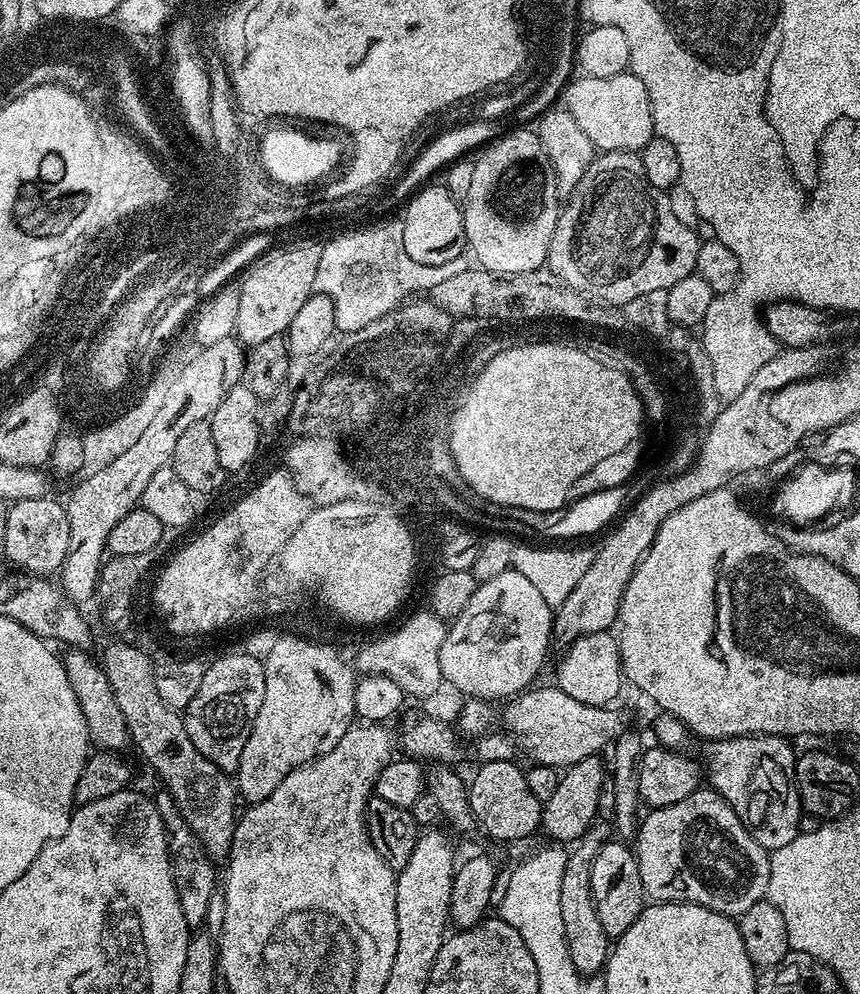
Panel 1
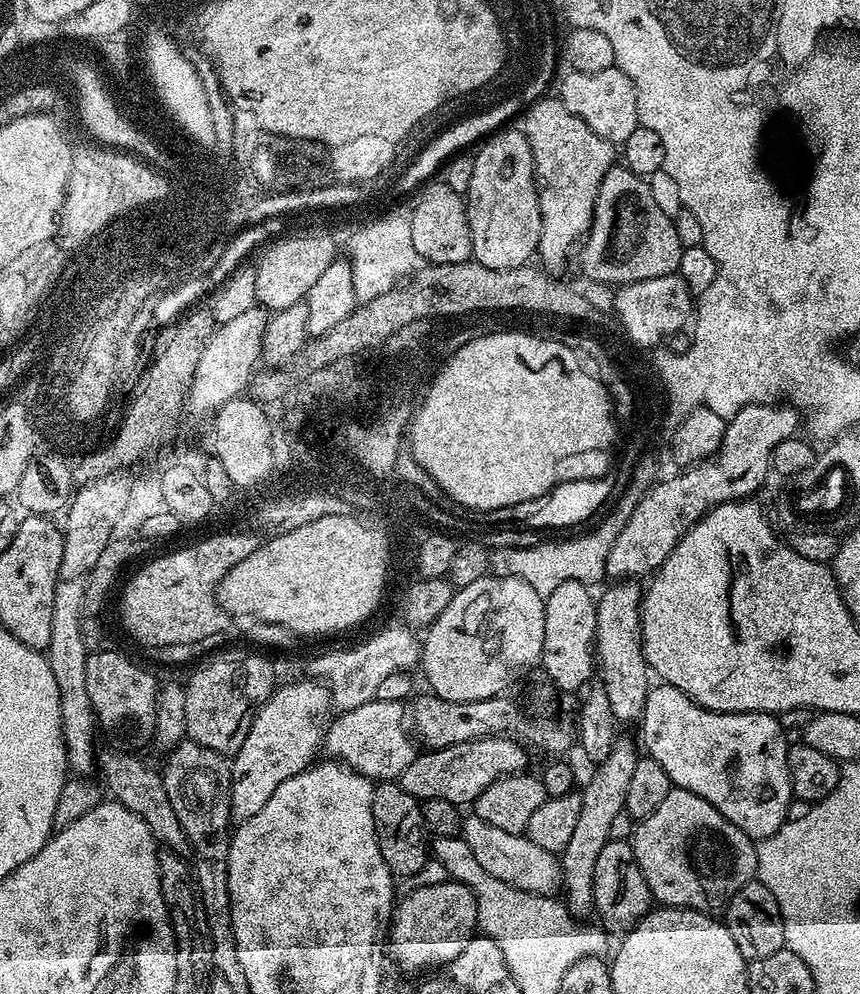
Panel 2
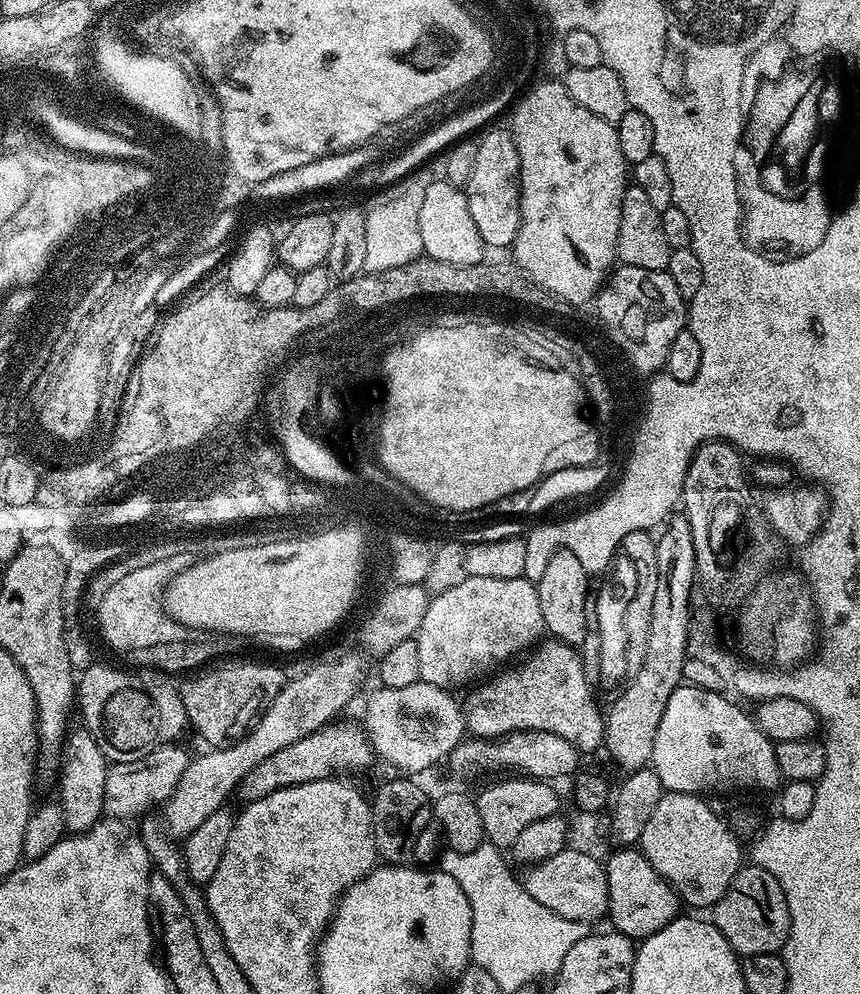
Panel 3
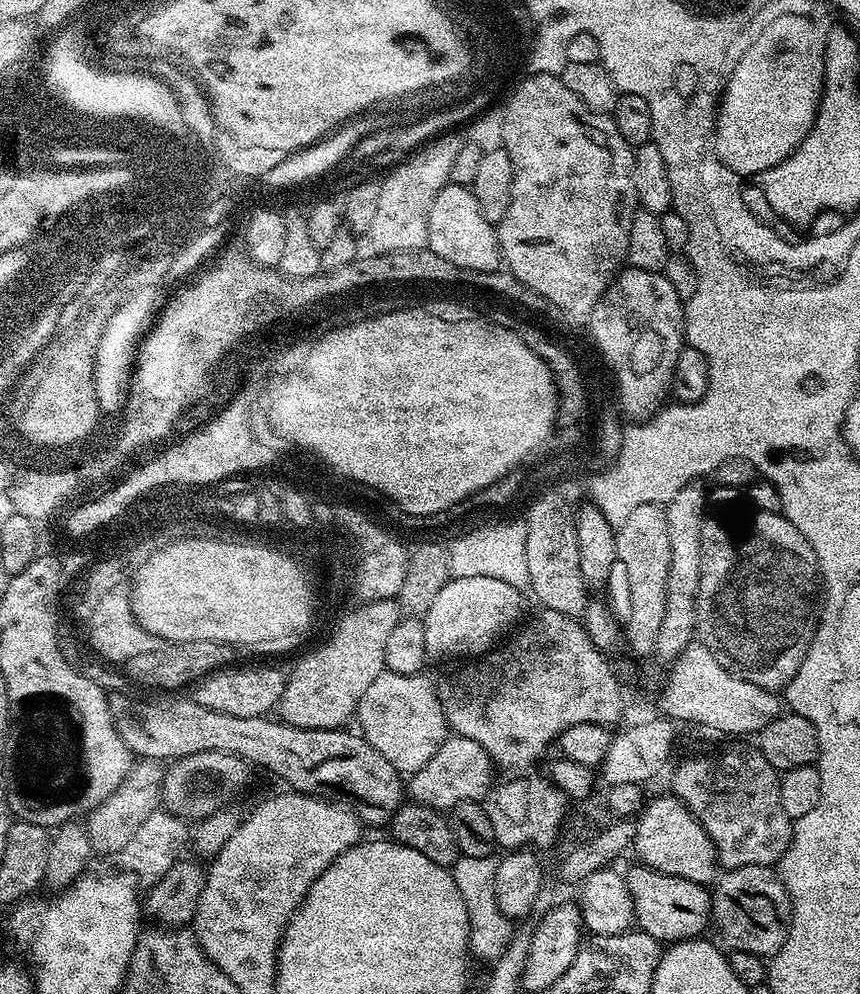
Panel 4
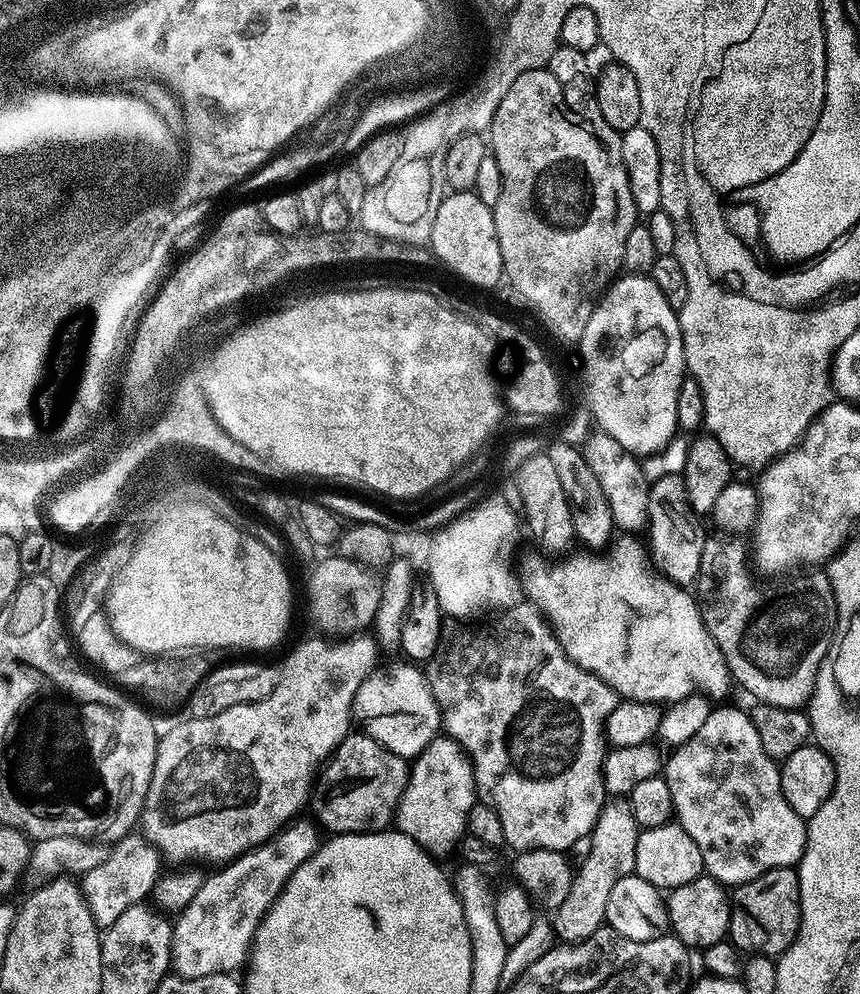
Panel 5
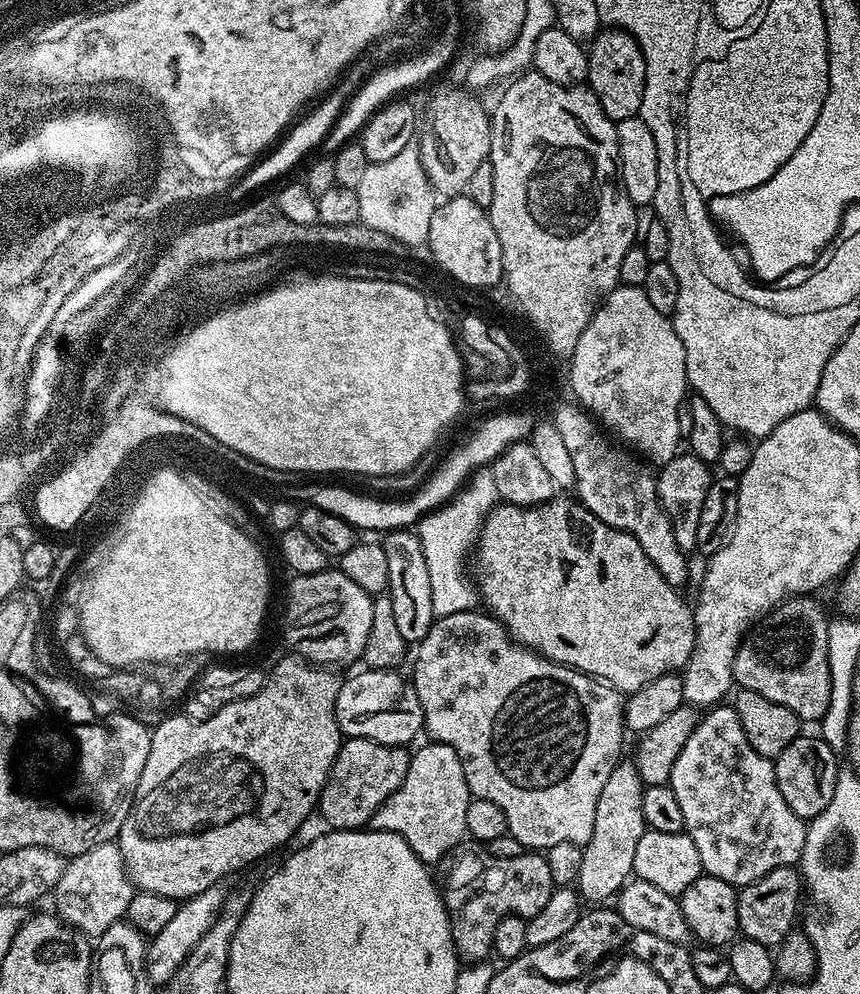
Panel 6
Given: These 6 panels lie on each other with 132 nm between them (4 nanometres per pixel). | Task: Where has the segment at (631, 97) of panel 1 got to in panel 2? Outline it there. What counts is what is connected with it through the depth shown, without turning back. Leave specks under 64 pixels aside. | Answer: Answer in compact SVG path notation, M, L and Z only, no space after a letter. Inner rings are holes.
M615 66L606 70L598 70L598 74L582 74L581 72L565 71L565 76L560 80L558 98L594 134L606 138L613 146L622 146L634 130L641 127L638 118L638 94L634 90L634 82L626 78L622 69Z

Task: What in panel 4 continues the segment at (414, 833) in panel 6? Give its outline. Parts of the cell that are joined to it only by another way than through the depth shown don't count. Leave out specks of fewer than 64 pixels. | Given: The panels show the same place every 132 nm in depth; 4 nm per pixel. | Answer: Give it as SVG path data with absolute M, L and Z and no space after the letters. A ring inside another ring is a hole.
M452 734L442 742L442 746L438 746L434 758L430 758L422 770L411 773L406 792L415 803L437 810L451 810L467 800L483 801L494 787L492 772L494 773L492 760L486 750L478 746L478 742Z

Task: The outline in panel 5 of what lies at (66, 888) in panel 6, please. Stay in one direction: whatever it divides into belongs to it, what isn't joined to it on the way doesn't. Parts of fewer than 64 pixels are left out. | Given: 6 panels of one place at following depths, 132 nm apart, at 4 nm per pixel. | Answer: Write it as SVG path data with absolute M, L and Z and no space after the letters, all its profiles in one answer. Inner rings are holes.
M129 834L115 841L101 865L94 866L94 870L84 873L82 877L84 897L97 928L109 928L130 906L151 897L152 888L162 875L160 863L162 857L159 849L142 834Z

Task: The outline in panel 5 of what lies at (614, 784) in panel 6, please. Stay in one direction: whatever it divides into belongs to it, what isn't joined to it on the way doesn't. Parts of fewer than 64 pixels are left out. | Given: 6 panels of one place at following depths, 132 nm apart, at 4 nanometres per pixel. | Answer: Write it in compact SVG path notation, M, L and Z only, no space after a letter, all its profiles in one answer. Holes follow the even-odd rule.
M608 802L600 809L596 824L592 828L590 854L586 854L586 858L579 861L572 878L570 894L566 894L562 906L558 906L550 916L557 941L586 940L606 924L606 901L610 898L610 890L614 890L614 882L618 882L618 878L633 875L636 871L636 847L641 831L634 822L627 803Z

